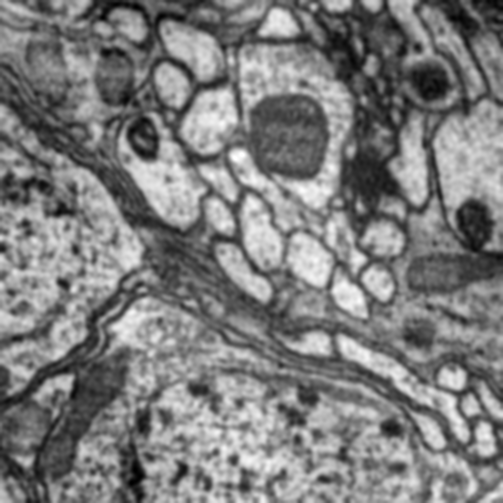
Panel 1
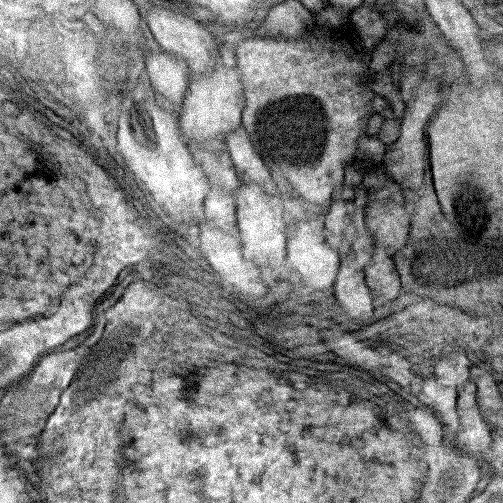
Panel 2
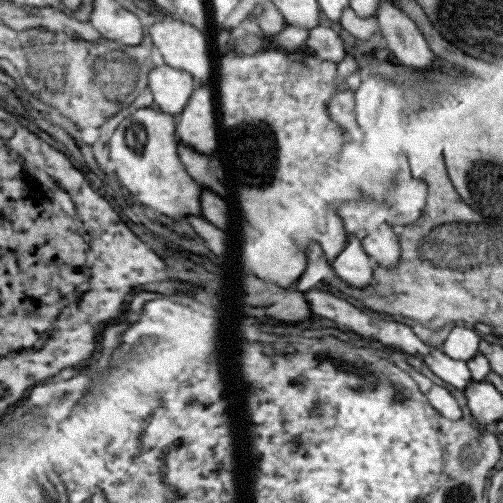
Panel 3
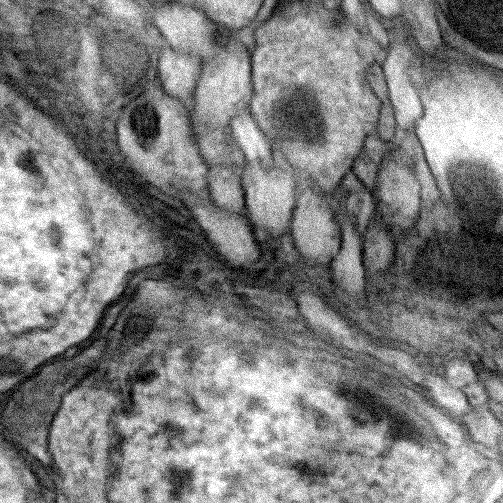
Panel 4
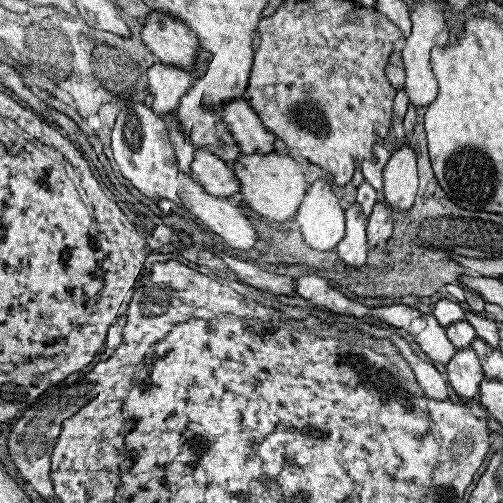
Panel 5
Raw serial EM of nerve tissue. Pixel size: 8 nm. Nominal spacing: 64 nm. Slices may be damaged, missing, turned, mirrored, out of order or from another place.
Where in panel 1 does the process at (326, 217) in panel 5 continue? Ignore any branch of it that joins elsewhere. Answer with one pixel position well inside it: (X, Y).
(308, 260)

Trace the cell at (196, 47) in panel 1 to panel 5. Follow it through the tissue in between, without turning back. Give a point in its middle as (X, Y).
(172, 41)

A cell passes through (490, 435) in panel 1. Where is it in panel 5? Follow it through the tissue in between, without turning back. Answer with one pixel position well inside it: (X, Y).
(464, 372)

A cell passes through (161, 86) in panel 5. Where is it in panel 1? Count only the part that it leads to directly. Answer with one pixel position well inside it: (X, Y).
(174, 89)

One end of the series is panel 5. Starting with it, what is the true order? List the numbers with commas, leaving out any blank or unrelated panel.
5, 4, 3, 2, 1

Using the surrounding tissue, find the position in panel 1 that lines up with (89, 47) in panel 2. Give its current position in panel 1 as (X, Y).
(92, 48)

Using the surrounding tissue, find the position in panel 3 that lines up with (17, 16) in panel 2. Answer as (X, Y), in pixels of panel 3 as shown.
(16, 34)

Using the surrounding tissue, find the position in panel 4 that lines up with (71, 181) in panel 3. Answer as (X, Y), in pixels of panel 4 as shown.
(74, 169)

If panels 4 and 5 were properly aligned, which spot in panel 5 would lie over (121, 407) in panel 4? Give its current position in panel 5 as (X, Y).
(138, 389)

